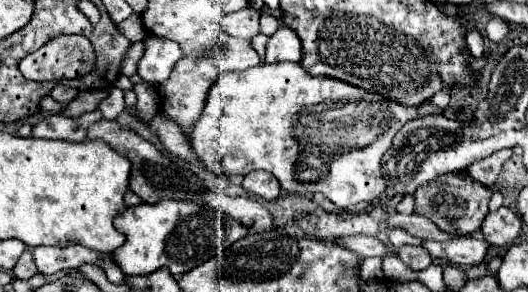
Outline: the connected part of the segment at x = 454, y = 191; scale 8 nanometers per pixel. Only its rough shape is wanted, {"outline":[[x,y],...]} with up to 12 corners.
{"outline":[[449,177],[415,191],[417,213],[443,231],[473,235],[491,189]]}

